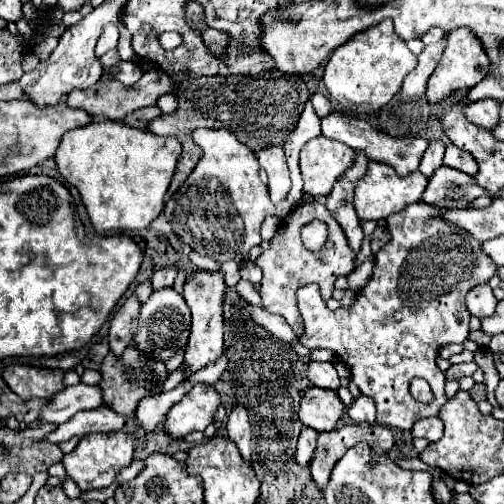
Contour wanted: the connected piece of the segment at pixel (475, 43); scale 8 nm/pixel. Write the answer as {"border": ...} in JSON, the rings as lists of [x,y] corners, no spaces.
{"border":[[[468,29],[450,31],[444,55],[442,55],[436,71],[428,79],[428,89],[426,89],[428,101],[438,103],[458,89],[474,87],[476,83],[480,83],[480,79],[484,79],[484,75],[488,73],[488,67],[490,67],[488,53],[484,51],[484,47],[480,47],[480,39],[476,39],[476,35],[472,35],[472,31],[468,31]]]}

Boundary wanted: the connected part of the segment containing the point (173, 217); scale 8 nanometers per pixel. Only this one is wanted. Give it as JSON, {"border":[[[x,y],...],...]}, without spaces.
{"border":[[[196,129],[192,133],[192,139],[196,145],[202,147],[204,155],[198,161],[196,169],[190,173],[190,177],[184,181],[184,185],[166,201],[164,215],[172,225],[172,231],[194,251],[200,255],[208,255],[220,263],[238,259],[246,255],[254,245],[260,245],[260,227],[268,216],[275,216],[283,220],[293,209],[292,205],[284,200],[280,205],[272,205],[268,197],[266,185],[258,177],[258,159],[256,155],[236,139],[234,133],[228,129]]]}

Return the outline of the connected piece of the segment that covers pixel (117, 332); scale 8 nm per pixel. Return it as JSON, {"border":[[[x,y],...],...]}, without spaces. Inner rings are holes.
{"border":[[[130,295],[122,307],[118,309],[118,313],[114,315],[112,323],[110,323],[110,333],[108,333],[108,343],[110,343],[110,353],[114,353],[116,357],[122,355],[122,351],[130,345],[136,329],[138,329],[138,309],[140,303],[134,295]]]}

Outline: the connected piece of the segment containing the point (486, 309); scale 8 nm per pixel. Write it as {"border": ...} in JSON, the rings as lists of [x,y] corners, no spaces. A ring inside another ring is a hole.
{"border":[[[478,285],[478,287],[470,289],[466,295],[466,307],[468,307],[470,315],[474,315],[478,319],[492,315],[496,309],[496,303],[498,301],[488,285]]]}

